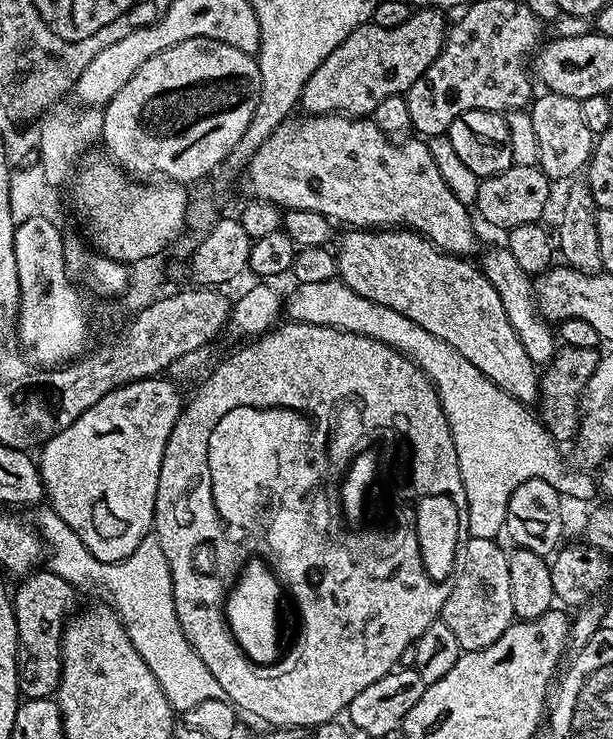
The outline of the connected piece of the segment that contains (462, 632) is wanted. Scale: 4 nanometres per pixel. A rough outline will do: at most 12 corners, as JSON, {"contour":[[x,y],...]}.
{"contour":[[496,540],[456,549],[439,619],[464,652],[496,640],[513,615]]}

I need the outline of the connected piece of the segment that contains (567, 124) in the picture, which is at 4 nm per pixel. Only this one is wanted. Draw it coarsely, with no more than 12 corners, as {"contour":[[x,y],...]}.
{"contour":[[541,91],[527,112],[538,166],[564,176],[593,155],[575,96]]}

